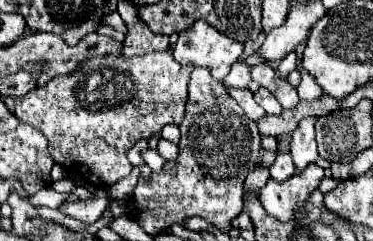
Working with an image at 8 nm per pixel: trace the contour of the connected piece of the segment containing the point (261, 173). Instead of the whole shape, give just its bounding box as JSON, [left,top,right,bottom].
[245,165,269,191]

